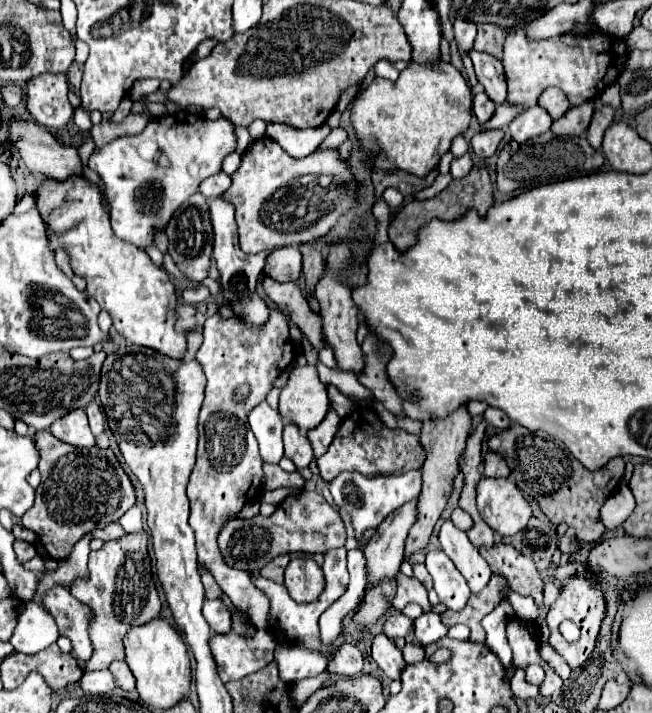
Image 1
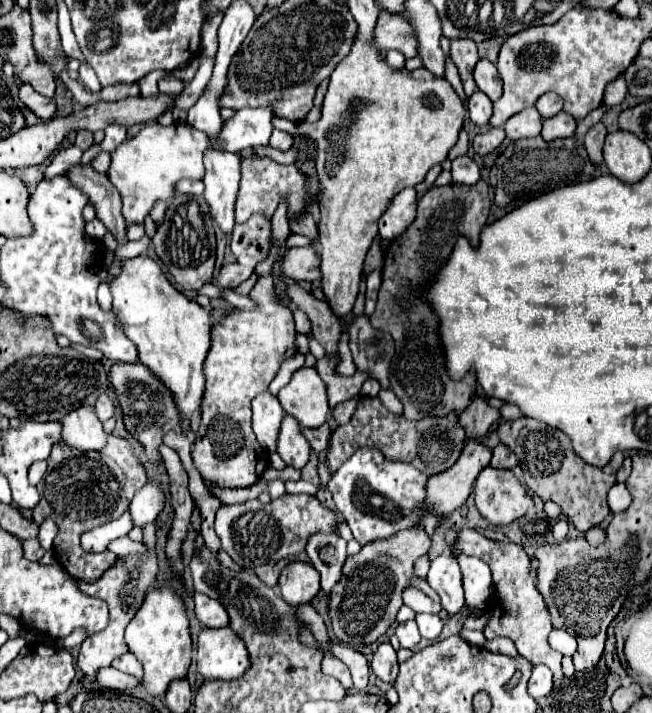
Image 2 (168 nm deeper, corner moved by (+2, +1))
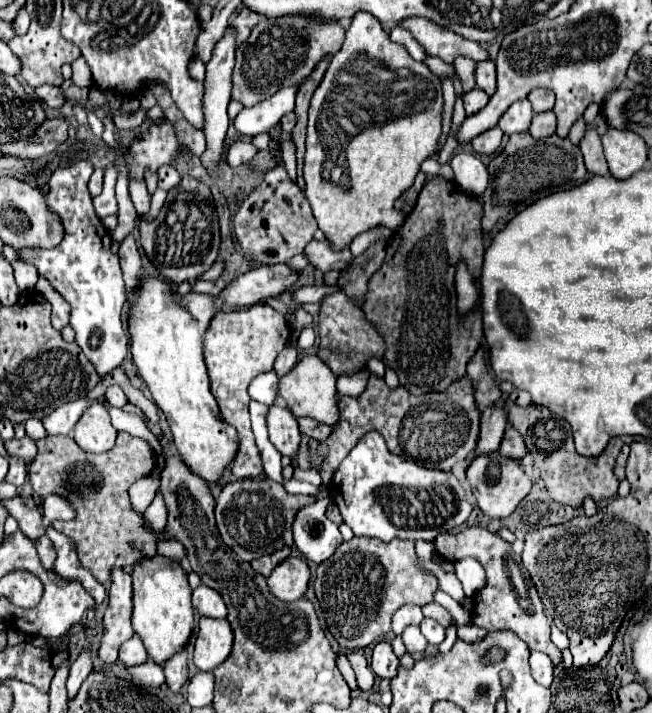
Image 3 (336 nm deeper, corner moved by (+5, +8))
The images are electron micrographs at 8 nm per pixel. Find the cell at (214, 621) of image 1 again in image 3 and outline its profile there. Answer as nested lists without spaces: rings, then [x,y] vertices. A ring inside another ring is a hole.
[[[207,586],[195,588],[191,602],[193,602],[193,608],[201,616],[209,616],[209,618],[225,618],[227,616],[227,608],[225,608],[223,598],[219,596],[219,592],[215,592]]]

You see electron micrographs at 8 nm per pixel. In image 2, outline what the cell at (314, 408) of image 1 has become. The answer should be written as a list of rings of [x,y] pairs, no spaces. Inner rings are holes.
[[[300,367],[290,383],[278,391],[282,409],[302,427],[320,427],[330,413],[326,383],[314,367]]]

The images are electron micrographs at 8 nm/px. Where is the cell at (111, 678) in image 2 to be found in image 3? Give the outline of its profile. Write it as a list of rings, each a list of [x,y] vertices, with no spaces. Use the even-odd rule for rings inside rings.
[[[147,660],[145,664],[139,664],[139,666],[129,666],[125,670],[127,670],[129,678],[139,681],[145,688],[157,688],[165,682],[163,668],[157,666],[153,660]]]

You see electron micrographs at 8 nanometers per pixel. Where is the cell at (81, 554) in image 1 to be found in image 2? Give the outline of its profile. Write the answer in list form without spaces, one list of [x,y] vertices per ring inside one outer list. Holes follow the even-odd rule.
[[[126,511],[120,519],[108,523],[108,525],[96,527],[94,531],[88,531],[86,535],[82,535],[82,547],[86,551],[106,551],[110,541],[126,535],[132,527],[134,527],[134,523],[130,517],[130,511]]]

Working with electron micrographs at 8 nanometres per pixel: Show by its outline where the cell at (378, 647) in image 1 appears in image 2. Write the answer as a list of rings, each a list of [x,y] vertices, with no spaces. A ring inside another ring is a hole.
[[[380,643],[380,647],[376,649],[372,659],[372,671],[378,679],[394,683],[398,675],[398,661],[396,661],[396,651],[392,649],[390,643]]]

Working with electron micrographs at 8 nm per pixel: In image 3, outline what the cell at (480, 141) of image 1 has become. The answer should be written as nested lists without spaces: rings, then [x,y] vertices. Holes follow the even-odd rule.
[[[495,126],[495,128],[491,128],[491,130],[487,130],[487,132],[479,134],[479,136],[475,136],[471,140],[471,146],[473,146],[473,150],[477,154],[493,154],[499,148],[499,144],[501,144],[501,136],[503,136],[503,132]]]

